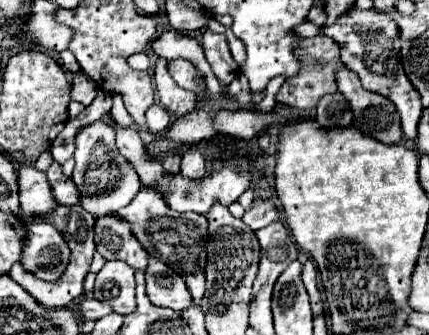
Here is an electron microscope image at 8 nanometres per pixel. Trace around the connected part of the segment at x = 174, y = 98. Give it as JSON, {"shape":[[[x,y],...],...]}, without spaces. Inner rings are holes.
{"shape":[[[163,58],[157,60],[157,66],[155,66],[155,84],[157,84],[157,92],[159,92],[159,100],[161,104],[167,108],[169,114],[175,114],[175,116],[183,116],[187,112],[193,112],[197,108],[197,96],[193,92],[187,92],[183,88],[179,88],[169,70],[167,70],[167,62]]]}

